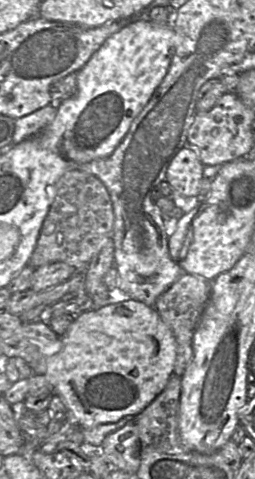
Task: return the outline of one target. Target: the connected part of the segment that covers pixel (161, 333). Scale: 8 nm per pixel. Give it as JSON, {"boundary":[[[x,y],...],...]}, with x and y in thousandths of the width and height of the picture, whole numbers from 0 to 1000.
{"boundary":[[[529,624],[314,656],[239,714],[239,729],[184,749],[173,785],[263,850],[271,873],[325,894],[549,864],[643,814],[682,779],[694,716],[671,687],[604,641]]]}

